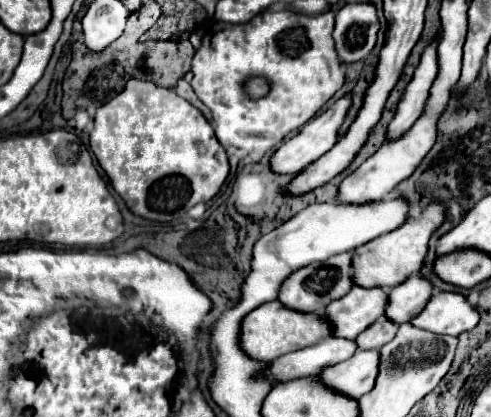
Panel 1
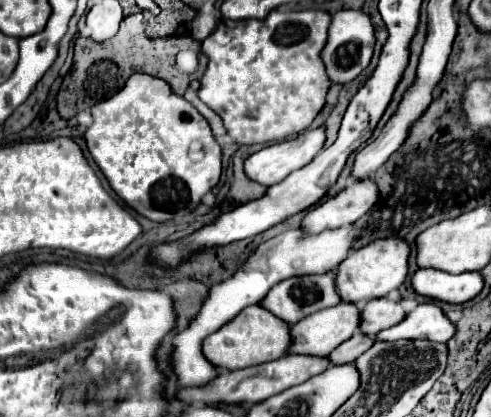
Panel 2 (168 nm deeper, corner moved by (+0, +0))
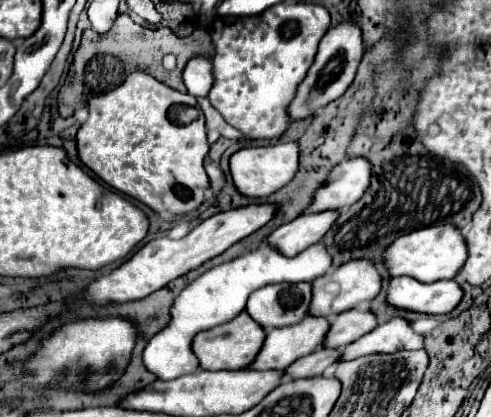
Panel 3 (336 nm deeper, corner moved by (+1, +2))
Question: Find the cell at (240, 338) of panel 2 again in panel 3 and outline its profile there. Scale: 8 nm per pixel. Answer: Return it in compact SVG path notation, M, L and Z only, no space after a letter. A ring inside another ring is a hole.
M241 312L239 316L235 316L233 320L225 324L219 324L205 332L197 332L197 336L193 338L191 350L197 356L199 366L203 370L215 370L215 372L217 370L241 370L253 362L253 358L263 346L263 340L265 340L263 328L255 324L255 320L251 320L247 312Z

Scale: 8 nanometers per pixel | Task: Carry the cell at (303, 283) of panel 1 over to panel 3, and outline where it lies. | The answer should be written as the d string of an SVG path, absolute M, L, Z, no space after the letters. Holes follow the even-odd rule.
M271 284L255 290L247 300L249 316L261 328L283 328L301 322L311 302L311 284Z

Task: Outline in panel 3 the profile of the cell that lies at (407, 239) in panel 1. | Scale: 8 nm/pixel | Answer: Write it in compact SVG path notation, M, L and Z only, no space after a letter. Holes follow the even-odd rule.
M351 260L337 270L329 270L325 276L311 282L313 288L313 300L309 308L309 316L337 316L345 310L357 308L361 302L373 300L381 290L381 276L377 274L377 268L369 260Z

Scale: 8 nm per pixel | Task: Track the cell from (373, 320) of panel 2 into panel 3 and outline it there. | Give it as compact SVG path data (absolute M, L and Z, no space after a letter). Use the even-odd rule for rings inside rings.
M347 310L347 312L343 312L343 314L339 314L331 320L331 326L329 326L329 332L325 334L323 346L325 348L345 348L353 340L359 340L361 336L371 332L375 326L377 326L377 318L371 312L367 312L367 310Z

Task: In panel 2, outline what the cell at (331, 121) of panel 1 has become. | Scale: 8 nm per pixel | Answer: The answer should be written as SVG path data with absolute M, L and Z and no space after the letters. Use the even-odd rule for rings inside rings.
M324 126L306 130L304 134L292 140L266 146L260 152L252 154L244 162L244 170L248 178L264 186L274 186L282 182L290 172L306 166L318 152L322 152L324 142L326 142Z

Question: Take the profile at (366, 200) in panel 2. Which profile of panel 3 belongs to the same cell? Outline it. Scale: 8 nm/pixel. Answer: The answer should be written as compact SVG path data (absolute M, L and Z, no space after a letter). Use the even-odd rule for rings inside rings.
M319 212L319 214L301 214L297 220L275 228L267 236L267 244L281 250L283 256L297 256L311 244L317 244L325 232L333 226L341 212Z

